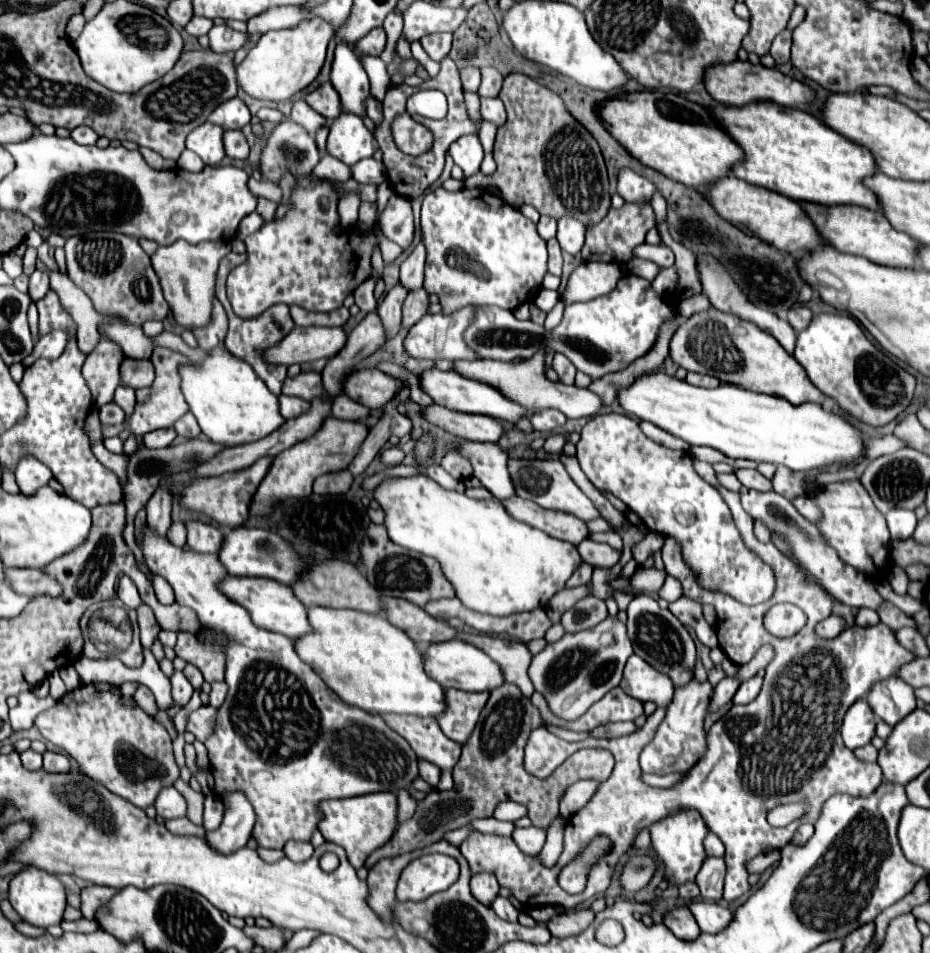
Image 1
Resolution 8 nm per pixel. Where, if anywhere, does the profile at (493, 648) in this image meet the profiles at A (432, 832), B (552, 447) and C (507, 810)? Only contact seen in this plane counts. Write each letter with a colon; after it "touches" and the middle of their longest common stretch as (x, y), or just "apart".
A: touches (517, 687)
B: apart
C: apart

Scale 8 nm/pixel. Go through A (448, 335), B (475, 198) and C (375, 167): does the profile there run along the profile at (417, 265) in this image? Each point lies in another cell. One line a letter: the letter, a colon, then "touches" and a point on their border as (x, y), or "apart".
A: apart
B: touches (425, 261)
C: apart

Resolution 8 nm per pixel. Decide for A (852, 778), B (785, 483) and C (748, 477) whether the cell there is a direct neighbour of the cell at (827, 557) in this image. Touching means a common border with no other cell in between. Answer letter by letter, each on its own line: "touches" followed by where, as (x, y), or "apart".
A: touches (743, 507)
B: touches (781, 494)
C: touches (756, 489)

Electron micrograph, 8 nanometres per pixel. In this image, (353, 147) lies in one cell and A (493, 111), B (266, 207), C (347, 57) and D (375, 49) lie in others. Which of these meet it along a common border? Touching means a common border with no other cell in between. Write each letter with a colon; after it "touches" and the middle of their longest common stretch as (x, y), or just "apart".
A: apart
B: apart
C: touches (352, 113)
D: apart

